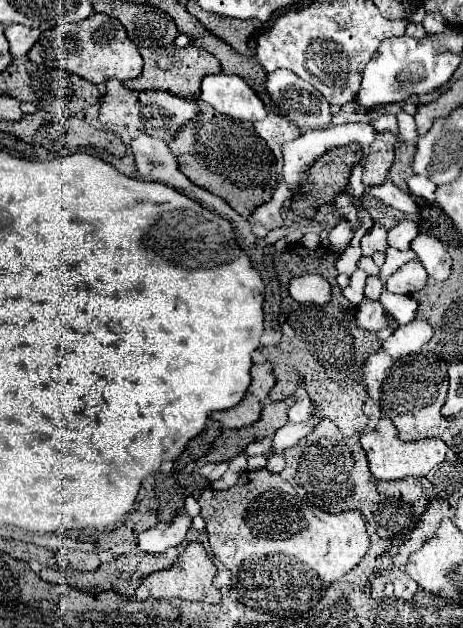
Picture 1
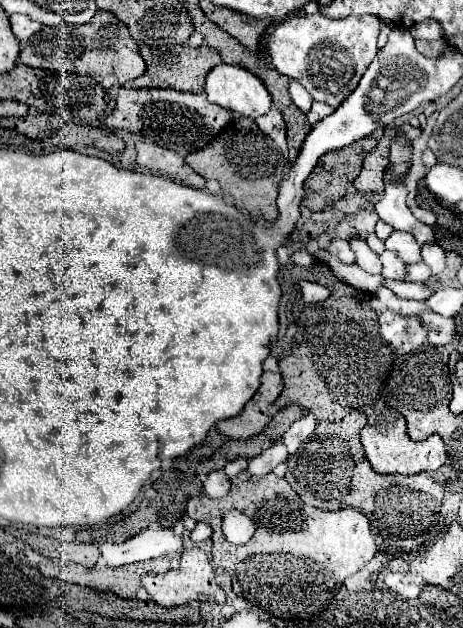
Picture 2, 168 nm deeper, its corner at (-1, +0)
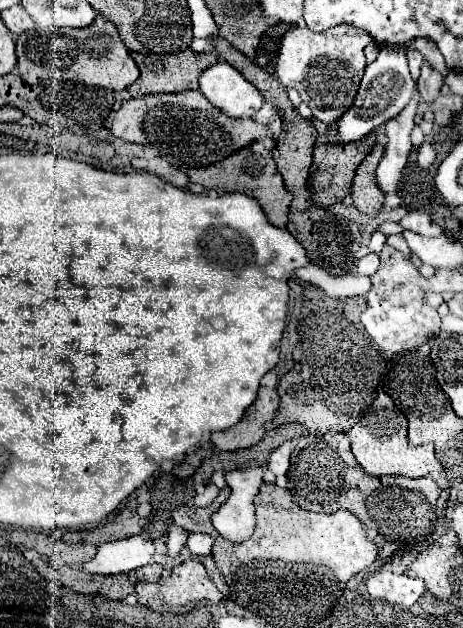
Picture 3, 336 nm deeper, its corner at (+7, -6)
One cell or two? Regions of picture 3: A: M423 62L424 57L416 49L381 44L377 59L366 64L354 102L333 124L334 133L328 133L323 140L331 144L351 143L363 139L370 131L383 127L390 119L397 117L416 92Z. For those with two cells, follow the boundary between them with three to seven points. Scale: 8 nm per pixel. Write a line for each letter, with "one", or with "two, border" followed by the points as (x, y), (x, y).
A: two, border (407, 50), (406, 60), (409, 72), (416, 80)

